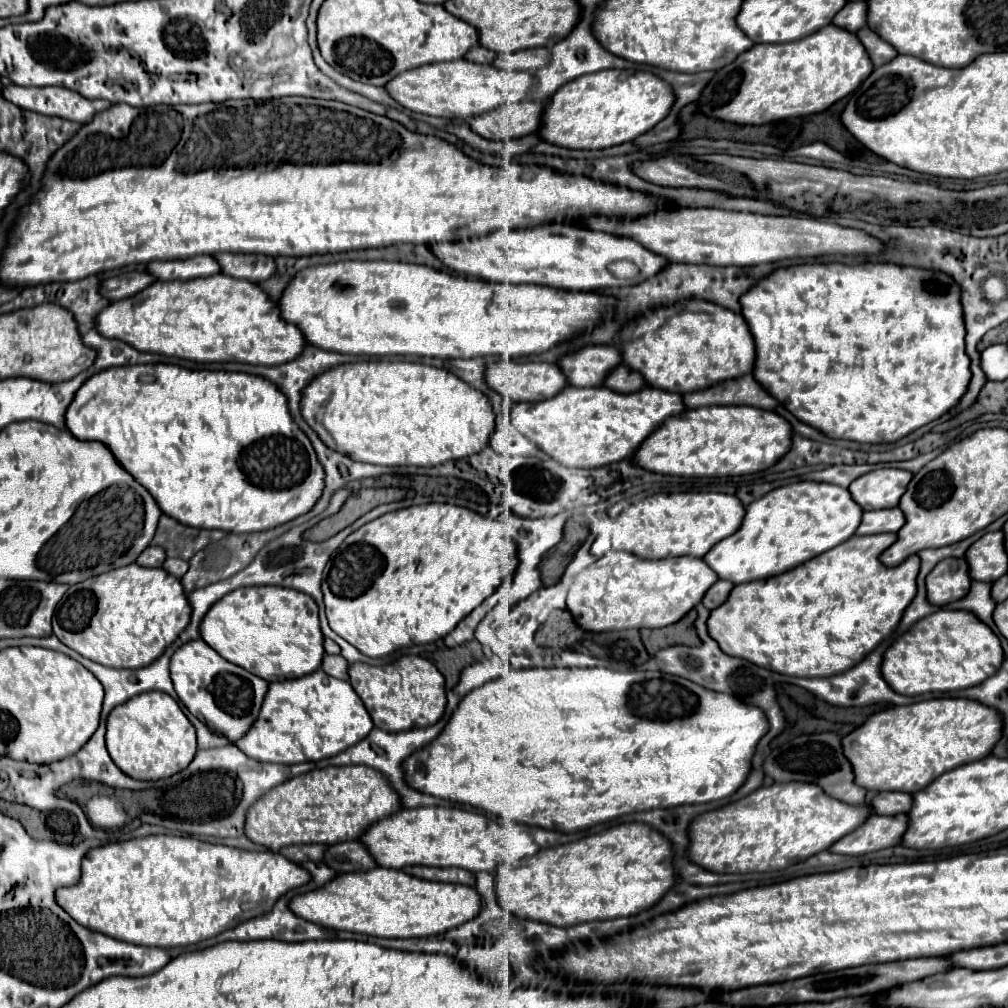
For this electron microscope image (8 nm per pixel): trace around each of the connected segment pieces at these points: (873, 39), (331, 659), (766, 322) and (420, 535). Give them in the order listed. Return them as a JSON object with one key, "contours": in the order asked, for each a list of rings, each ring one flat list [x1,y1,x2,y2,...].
{"contours":[[[862,27,858,33,858,39,862,41,862,45,866,47,866,51,870,53,870,59,874,63,874,67,880,67,888,61,892,61,898,53,894,51,894,47,886,41,882,41,870,27]],[[324,655,322,671,336,679,348,681,348,661,342,655]],[[828,263,828,265,800,265,792,269,780,269,756,283,746,293,742,303,742,315,754,335,756,343,756,363,754,363,754,379,764,385,776,399,802,423,822,431,830,439,848,439,856,443,894,443,908,433,916,431,918,427,936,421,950,409,954,409,964,393,968,391,968,383,972,379,970,359,964,351,964,319,960,309,960,287,956,281,944,273,924,271,916,267,900,267,892,263,862,263,862,265,842,265,842,263]],[[448,503,414,505,362,525,338,547,322,581,326,617,330,627,364,655,386,657,402,647,446,637,500,587,504,577,514,577,516,567,516,543,502,531,498,521]]]}

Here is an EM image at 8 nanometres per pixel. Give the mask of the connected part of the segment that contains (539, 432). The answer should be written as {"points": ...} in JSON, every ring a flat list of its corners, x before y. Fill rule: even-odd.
{"points":[[566,387,562,393,540,403,508,403,508,421,536,443,546,455,568,467,604,467,632,459,638,447,666,419,686,411,682,395,646,387,624,395,608,387]]}

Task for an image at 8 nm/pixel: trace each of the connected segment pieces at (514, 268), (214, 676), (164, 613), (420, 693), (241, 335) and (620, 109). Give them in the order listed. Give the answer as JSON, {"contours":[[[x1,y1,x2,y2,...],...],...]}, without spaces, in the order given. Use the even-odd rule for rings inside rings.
{"contours":[[[544,225,544,227,514,229,514,231,500,229,500,231,490,233,490,235,470,239,470,241,436,243,436,245,432,245,432,251,450,269,454,269,456,273,468,275,468,277,478,277,484,281,502,281,502,283,538,283,538,285,548,285,548,287,556,287,556,289,562,287,562,289,570,289,570,291,596,291,596,289,638,285,644,279,658,275,670,263,662,255,648,251,644,245,640,245,638,241,634,241,630,237,620,237,620,235,612,235,612,233,604,233,604,231,592,231,592,229,578,227,578,225],[618,259,632,261,640,269,640,275,634,279,626,279,626,281,616,279,608,271,608,265,618,261]],[[202,639,188,641,176,649,170,661,170,675,176,695,186,705,186,709,198,717,212,733,226,737,230,743,242,739,252,723,256,723,264,693,268,693,268,683,264,679,222,659]],[[132,563,72,585,56,609,52,627,54,635,64,645,78,651,90,661,116,669,138,669,150,665,166,651,166,647,184,631,184,627,188,627,190,615,190,603,186,599,182,583,174,575,168,575,168,571,164,571,162,567,140,567,138,563]],[[404,655,398,661,384,667,352,663,350,683,364,701,374,725,388,733,434,725,442,719,446,711,444,677,430,661,418,655]],[[228,275,198,277,190,281,156,281,148,291,140,291,134,299,114,301,96,317,96,329,104,337,122,339,138,351,160,353,168,357,190,359,198,363,240,361,250,365,280,365,298,359,308,345,304,333,282,319,280,307,268,299,268,293,256,283,244,283]],[[608,69,582,75,560,87,544,111,540,137,566,149,606,149,634,141,660,123,672,109,676,97,664,79,650,71]]]}

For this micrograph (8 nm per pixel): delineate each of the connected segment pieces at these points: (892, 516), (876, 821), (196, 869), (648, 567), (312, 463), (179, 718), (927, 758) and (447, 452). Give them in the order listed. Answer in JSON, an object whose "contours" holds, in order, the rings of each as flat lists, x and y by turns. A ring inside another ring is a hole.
{"contours":[[[900,507,894,509,880,509,880,511,866,511,862,517,856,535,876,535,876,533,898,533,904,525,904,513]],[[872,813,866,823,862,823,856,831,848,833,844,839,836,841,832,851,842,855,864,855,880,849,888,849,902,843,904,831,908,829,908,815,876,815]],[[148,835,88,851,78,885,56,891,56,901,80,925,148,947,186,947,232,929,246,915,268,913,276,899,310,881,310,873,272,851,244,851,192,837],[248,903,260,903,248,913]],[[610,551,576,575,568,591,568,609,584,631,658,629,680,621,716,581,718,575,698,557,646,561,632,553]],[[132,365,132,367,114,367,100,371,92,375,74,395,74,401,70,403,66,411,66,425,70,433,74,433,76,439,92,439,100,441,110,447,114,457,120,461,120,465,126,471,132,471,134,479,142,483,148,491,152,491,154,499,158,501,160,509,184,523,184,525,206,525,206,529,220,529,226,533,256,533,256,531,268,531,274,527,280,527,304,513,308,513,316,499,320,499,320,491,324,491,324,467,320,467,320,461,316,459,316,451,310,443,310,439,296,427,290,411,288,411,288,399,284,399,284,393,274,385,268,383,264,377,238,373,238,371,190,371,178,365]],[[142,693,112,709,108,715,106,747,112,761,130,777,142,781,158,781,180,773,190,765,198,747,196,731,178,703,164,693]],[[942,697,874,713,862,727,842,739,842,747,844,755,852,763,856,783,860,787,866,787,870,791,916,793,928,787,928,783,932,783,944,771,952,771,964,763,988,757,992,753,992,747,996,745,996,739,1000,739,1000,715,996,715,992,707,984,707,984,703,976,703,972,699]],[[408,361,338,365,302,391,302,417,334,451,372,465,436,467,486,447,496,429,490,399,454,373]]]}

